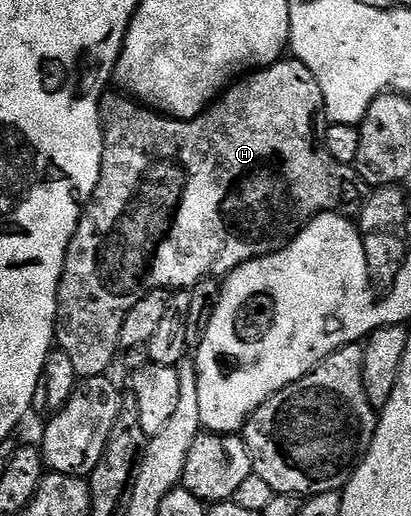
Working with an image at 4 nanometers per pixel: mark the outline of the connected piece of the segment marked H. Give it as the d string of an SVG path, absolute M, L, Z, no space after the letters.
M295 57L281 58L279 63L262 67L233 82L197 119L169 119L168 116L141 105L123 93L112 94L105 94L100 101L100 128L104 131L104 148L98 185L88 206L84 208L78 229L68 246L58 289L55 342L59 350L64 351L66 357L70 357L81 380L103 375L115 359L117 362L118 352L121 350L120 334L123 322L138 301L144 299L147 292L156 288L191 289L209 276L227 277L230 272L237 271L242 264L250 262L251 259L261 259L264 255L273 255L274 252L281 251L316 215L322 215L325 211L339 212L341 208L348 213L359 213L366 200L366 187L355 166L345 166L334 161L334 157L330 157L330 153L324 148L322 136L326 116L322 89L314 73L310 73L310 69L306 69L306 65L302 65Z

